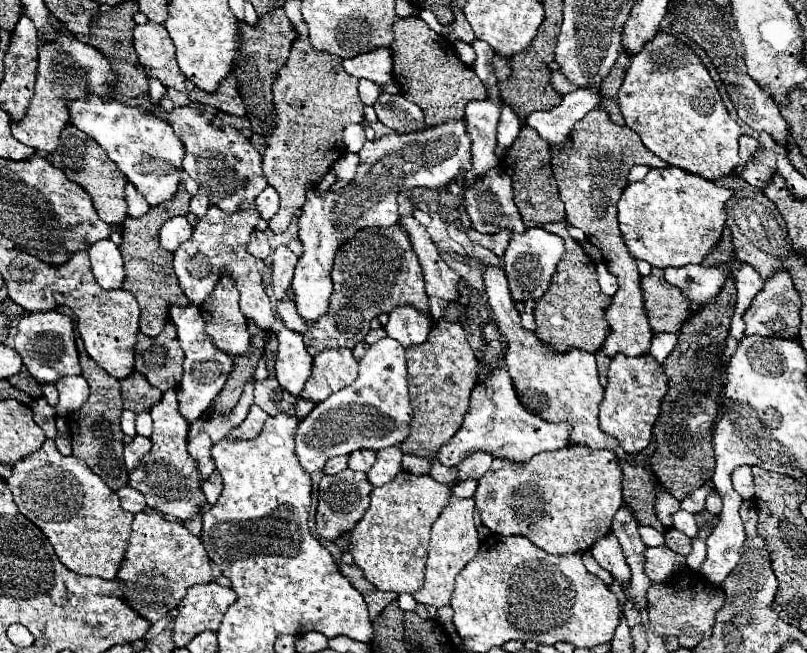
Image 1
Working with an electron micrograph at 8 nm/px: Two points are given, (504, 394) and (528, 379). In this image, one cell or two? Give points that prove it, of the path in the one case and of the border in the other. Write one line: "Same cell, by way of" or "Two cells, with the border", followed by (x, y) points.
Two cells, with the border (505, 366), (508, 368), (510, 377), (514, 382), (518, 397), (526, 409), (539, 415), (542, 419), (547, 419), (554, 423), (563, 422)

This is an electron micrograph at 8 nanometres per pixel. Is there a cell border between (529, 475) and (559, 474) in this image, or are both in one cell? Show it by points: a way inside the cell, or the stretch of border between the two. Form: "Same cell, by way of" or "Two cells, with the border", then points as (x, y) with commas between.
Same cell, by way of (543, 468)

